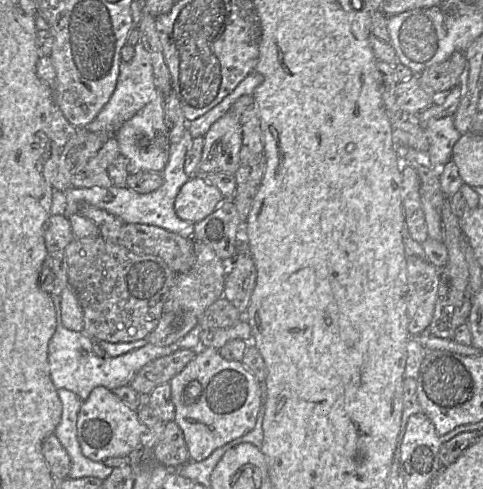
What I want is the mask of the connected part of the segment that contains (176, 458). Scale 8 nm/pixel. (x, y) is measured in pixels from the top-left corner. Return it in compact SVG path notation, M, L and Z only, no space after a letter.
M175 421L165 423L163 434L153 449L153 455L169 469L178 469L190 461L184 434Z

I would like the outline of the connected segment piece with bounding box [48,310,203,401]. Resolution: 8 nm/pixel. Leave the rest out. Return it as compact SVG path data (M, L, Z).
M61 310L56 312L56 330L48 344L48 365L51 380L56 389L67 389L75 393L82 401L98 386L109 390L129 385L134 376L149 362L176 352L179 349L200 349L200 325L195 326L182 339L169 346L156 346L148 343L117 357L99 357L93 351L93 340L84 332L65 328Z

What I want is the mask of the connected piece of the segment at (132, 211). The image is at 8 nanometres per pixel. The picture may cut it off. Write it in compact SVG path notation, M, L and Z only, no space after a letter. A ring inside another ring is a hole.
M186 128L180 141L171 143L168 162L162 171L163 184L155 191L146 194L137 193L128 187L120 188L114 185L90 188L69 187L63 191L66 197L66 208L62 215L69 218L71 215L79 213L80 203L88 203L107 211L126 223L153 225L174 232L184 238L192 238L195 223L180 219L174 210L176 196L182 185L190 179L184 171L184 162L192 140L193 138Z

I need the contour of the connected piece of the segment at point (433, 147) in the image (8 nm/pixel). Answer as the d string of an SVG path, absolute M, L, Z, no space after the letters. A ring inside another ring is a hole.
M453 116L430 119L425 130L429 140L430 167L440 169L452 160L453 147L461 134L454 126Z

